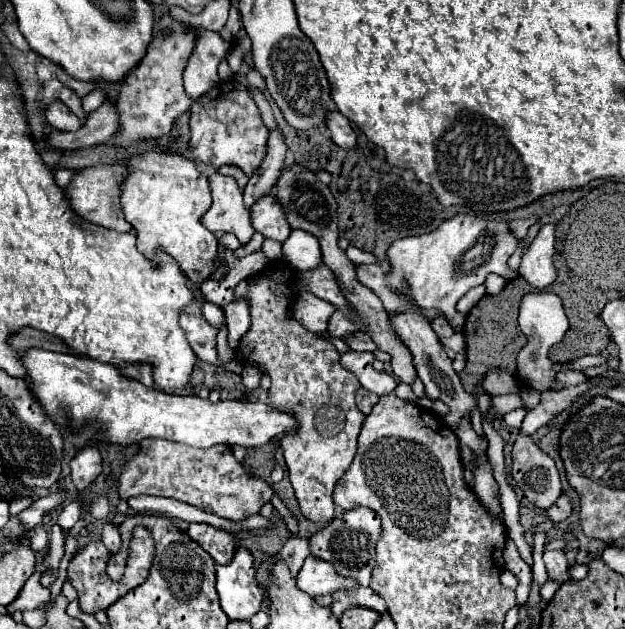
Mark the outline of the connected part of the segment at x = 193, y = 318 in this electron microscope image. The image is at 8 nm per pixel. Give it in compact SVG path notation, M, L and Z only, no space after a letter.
M192 302L192 304L186 304L184 308L180 308L180 326L182 326L192 350L196 352L196 356L202 362L222 366L226 372L234 372L234 374L242 372L242 362L232 360L228 364L222 364L218 360L218 350L216 350L218 330L202 316L200 302Z

